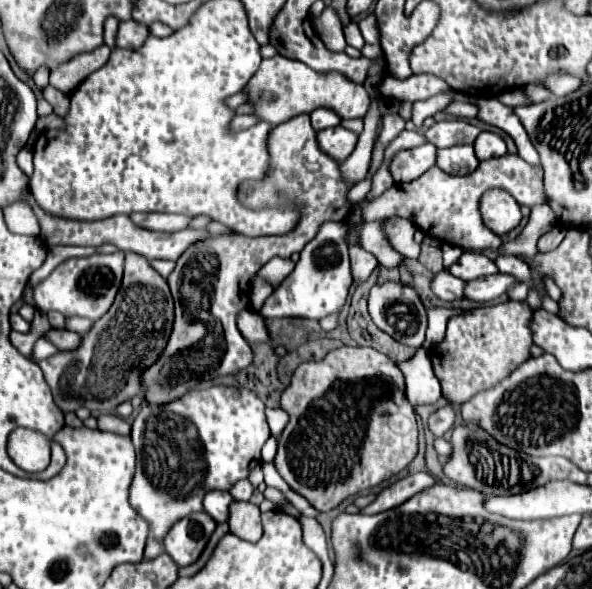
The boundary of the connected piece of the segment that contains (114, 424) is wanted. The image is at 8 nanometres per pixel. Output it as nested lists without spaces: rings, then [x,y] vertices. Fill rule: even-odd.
[[[101,414],[97,418],[97,428],[107,430],[107,432],[115,432],[115,434],[129,434],[129,430],[131,430],[131,426],[115,414]]]

